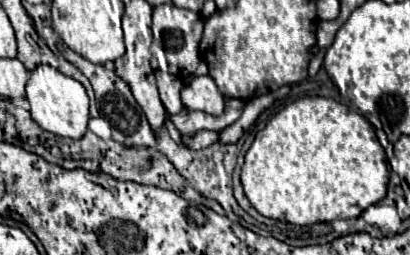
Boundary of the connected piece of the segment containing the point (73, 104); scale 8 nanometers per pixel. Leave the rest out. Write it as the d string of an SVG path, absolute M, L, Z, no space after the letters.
M38 65L36 69L30 71L30 77L26 81L26 99L30 103L32 119L42 129L70 139L80 139L86 133L88 119L90 119L88 95L82 83L78 83L76 79L62 75L58 69L50 65Z

